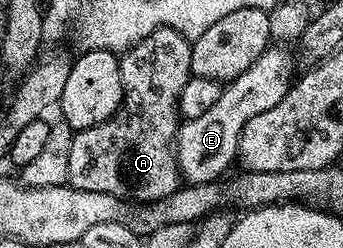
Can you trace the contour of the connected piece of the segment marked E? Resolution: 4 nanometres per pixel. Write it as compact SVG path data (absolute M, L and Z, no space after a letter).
M271 46L264 54L260 54L260 58L256 58L256 62L248 66L248 70L244 70L244 74L240 74L223 87L219 100L201 118L192 118L179 123L174 155L178 157L178 170L186 184L207 184L213 180L223 179L231 171L230 163L238 160L240 134L244 126L248 126L248 118L256 118L256 114L264 114L264 110L272 110L272 106L276 106L276 102L280 102L280 98L286 96L286 91L290 89L292 83L292 75L290 76L292 56L282 48L285 47Z

